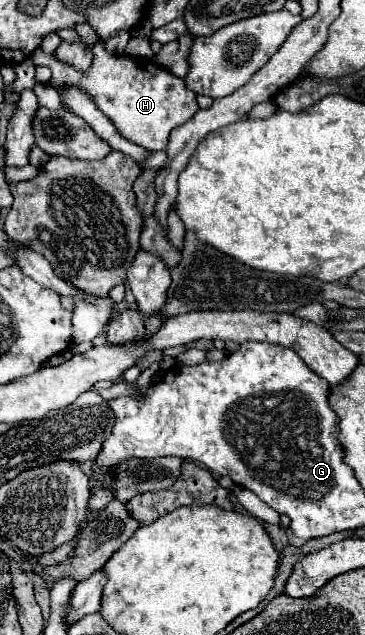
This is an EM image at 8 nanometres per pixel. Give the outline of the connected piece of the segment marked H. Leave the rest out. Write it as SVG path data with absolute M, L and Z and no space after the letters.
M102 41L96 43L92 53L94 63L86 73L80 73L70 65L60 63L53 55L44 53L40 47L30 58L34 64L46 64L52 69L52 79L48 85L52 85L54 89L58 89L60 85L78 85L88 95L92 95L96 105L112 119L122 137L146 147L148 151L164 151L172 129L192 119L194 113L200 109L196 103L196 93L190 93L190 89L186 89L186 81L158 67L152 59L110 55L104 49Z

